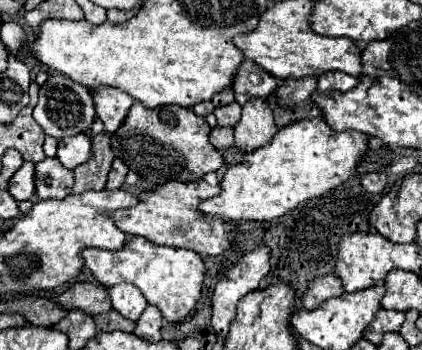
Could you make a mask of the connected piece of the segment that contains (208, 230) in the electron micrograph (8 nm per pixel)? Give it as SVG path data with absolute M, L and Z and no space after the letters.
M169 181L165 185L155 187L153 191L145 191L139 195L139 203L127 209L119 209L113 213L107 213L115 225L131 237L145 237L153 245L171 245L171 247L185 247L201 257L209 255L221 255L231 249L233 233L227 229L225 221L209 219L203 213L197 211L197 205L213 195L219 193L219 185L211 187L207 181L195 181L195 183L181 183L181 181Z

